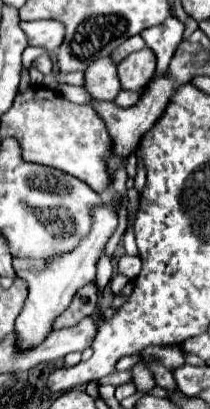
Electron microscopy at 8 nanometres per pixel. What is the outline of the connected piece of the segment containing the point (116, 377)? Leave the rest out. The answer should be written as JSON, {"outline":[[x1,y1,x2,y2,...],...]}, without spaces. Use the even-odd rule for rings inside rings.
{"outline":[[115,371,109,376,103,377,97,380,100,385,112,384,114,386,119,386,123,383,132,382,132,376,130,371]]}

